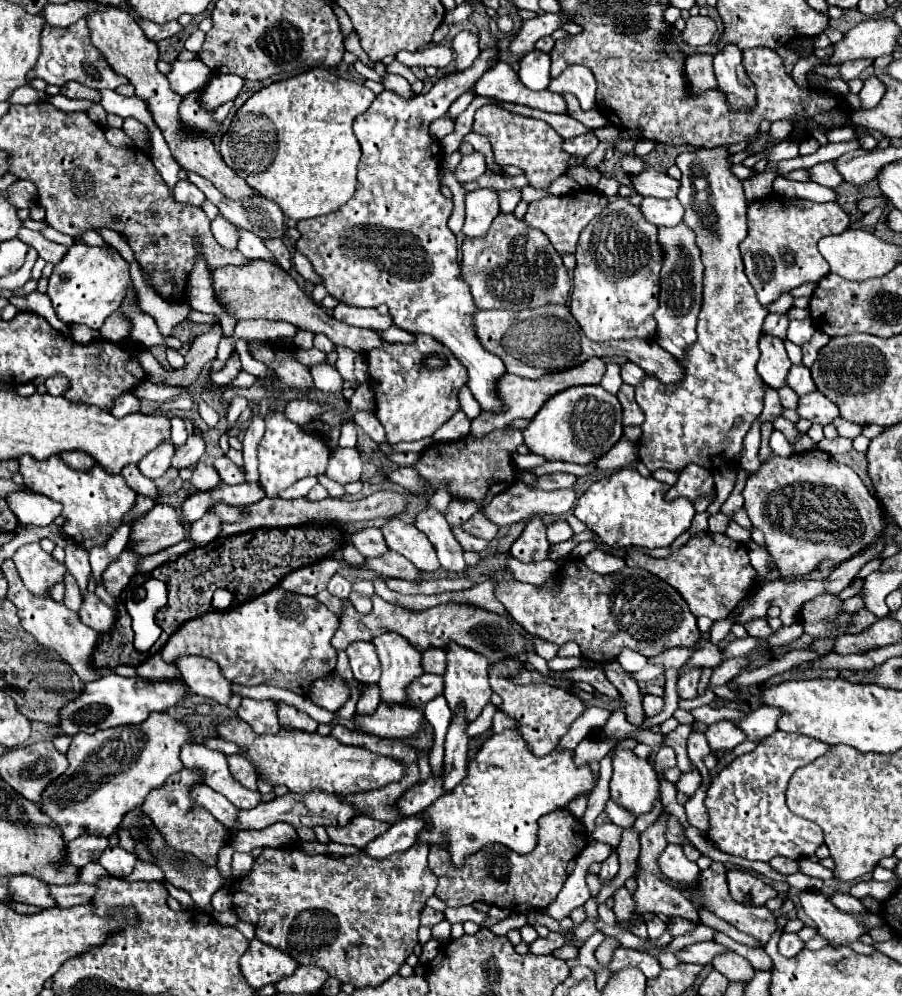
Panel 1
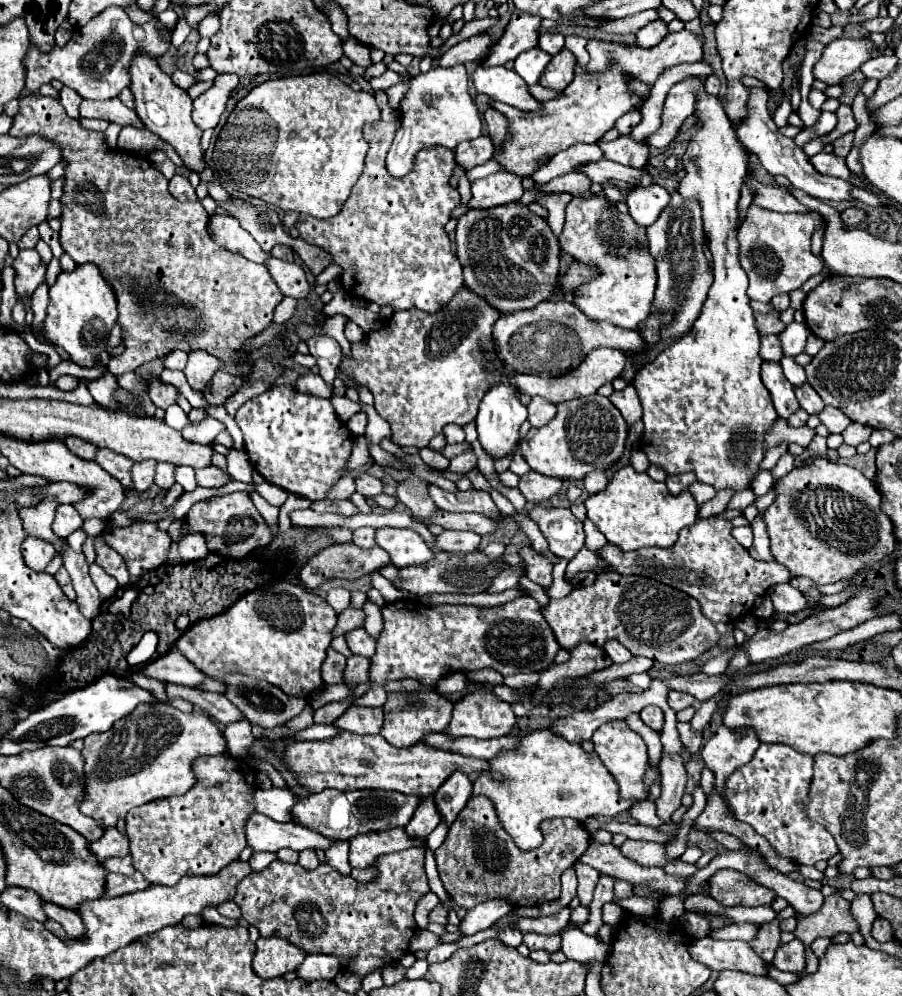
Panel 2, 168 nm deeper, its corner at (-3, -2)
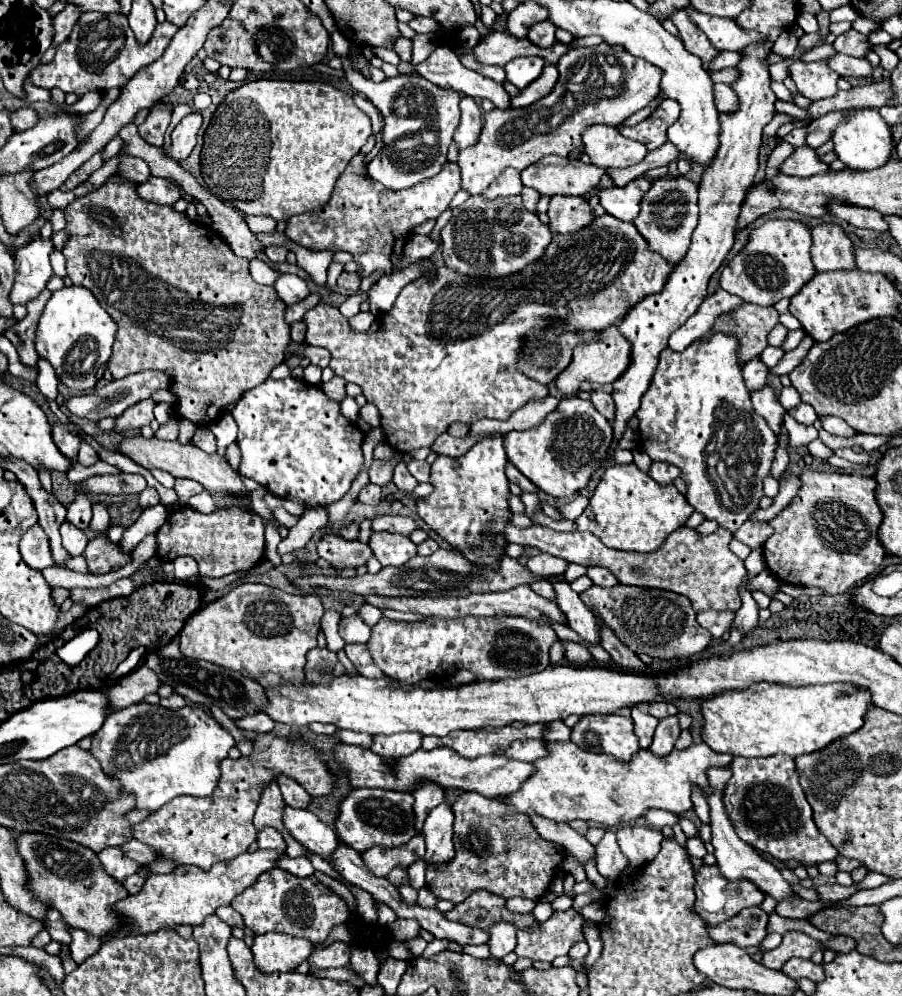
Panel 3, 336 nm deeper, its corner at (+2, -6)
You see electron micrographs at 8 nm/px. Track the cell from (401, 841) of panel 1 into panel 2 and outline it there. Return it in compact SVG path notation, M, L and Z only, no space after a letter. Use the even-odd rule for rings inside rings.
M424 798L420 802L420 808L414 812L412 820L408 822L408 826L404 830L408 832L408 836L412 840L420 840L422 846L426 848L426 838L438 826L438 822L440 822L440 816L436 812L434 800L432 798Z

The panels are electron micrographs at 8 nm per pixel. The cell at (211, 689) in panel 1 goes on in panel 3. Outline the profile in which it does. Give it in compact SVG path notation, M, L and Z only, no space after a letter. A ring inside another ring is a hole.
M141 664L137 670L123 676L115 686L107 690L107 706L113 710L123 710L131 704L139 704L147 694L159 688L159 678Z

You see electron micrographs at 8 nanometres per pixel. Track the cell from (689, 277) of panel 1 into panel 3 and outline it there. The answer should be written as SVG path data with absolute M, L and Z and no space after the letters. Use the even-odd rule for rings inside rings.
M679 176L679 178L659 178L651 182L649 192L643 194L641 210L633 224L639 228L639 232L645 236L645 240L659 252L661 256L667 256L671 264L679 264L683 258L683 252L687 252L691 244L691 232L697 224L697 184Z

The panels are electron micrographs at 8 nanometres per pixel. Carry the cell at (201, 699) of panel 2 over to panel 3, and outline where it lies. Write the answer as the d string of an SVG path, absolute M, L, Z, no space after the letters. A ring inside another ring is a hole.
M257 712L257 714L251 714L251 716L245 716L239 720L239 728L243 730L249 730L249 732L271 732L275 728L275 722L263 714L263 712Z

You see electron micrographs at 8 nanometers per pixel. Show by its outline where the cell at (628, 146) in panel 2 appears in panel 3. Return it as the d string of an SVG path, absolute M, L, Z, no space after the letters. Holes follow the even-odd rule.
M593 124L583 130L585 154L595 166L601 168L627 168L643 160L647 148L635 140L629 140L619 134L615 126Z

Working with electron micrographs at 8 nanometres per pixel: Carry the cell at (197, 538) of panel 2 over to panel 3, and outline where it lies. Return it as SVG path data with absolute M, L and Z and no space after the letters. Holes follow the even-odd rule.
M189 556L175 558L175 560L173 560L173 564L175 564L173 574L175 574L175 578L177 578L177 580L185 582L185 580L189 580L189 578L195 578L195 576L197 576L197 564L195 564L195 560L193 560L193 558L189 558Z

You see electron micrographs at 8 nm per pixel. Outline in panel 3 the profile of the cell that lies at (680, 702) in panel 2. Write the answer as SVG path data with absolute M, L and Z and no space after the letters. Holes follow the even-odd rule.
M653 702L653 704L649 704L649 708L647 708L647 712L651 714L651 716L655 716L655 718L665 718L665 716L673 716L675 712L677 712L677 708L675 708L675 704L671 704L671 702Z

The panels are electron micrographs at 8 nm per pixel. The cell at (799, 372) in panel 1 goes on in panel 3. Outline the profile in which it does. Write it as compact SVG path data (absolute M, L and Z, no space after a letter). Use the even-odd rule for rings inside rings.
M799 404L799 406L795 406L791 412L789 412L799 424L805 424L805 426L811 426L815 420L817 420L817 414L815 414L815 410L811 408L811 406L807 406L807 404Z

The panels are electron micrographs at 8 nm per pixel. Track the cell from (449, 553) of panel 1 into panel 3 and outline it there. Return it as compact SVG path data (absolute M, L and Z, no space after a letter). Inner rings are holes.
M399 462L399 464L395 466L393 482L395 482L395 486L397 486L399 490L405 490L405 492L409 492L409 494L413 494L415 486L417 486L417 480L409 474L409 470L407 470L407 464L405 464L405 462Z

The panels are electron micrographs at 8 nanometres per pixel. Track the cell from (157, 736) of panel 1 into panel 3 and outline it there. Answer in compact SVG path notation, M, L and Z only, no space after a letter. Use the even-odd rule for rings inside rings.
M139 702L107 716L99 732L95 732L93 736L91 754L101 762L103 770L109 776L115 776L121 782L123 792L133 792L137 796L137 808L157 810L175 796L211 796L221 778L219 762L227 758L233 746L233 736L197 704L189 704L179 710L167 710L159 704L153 706L147 702Z

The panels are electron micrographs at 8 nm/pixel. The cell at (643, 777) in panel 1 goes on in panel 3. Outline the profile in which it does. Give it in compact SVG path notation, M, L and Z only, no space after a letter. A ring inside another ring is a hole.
M587 714L571 728L571 742L587 752L607 752L627 762L639 750L629 714Z

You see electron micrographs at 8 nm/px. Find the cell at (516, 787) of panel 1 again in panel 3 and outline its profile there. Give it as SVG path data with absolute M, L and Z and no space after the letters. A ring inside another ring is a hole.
M573 742L549 744L551 756L533 762L537 772L527 778L523 786L507 796L507 804L519 812L535 808L541 816L555 822L569 822L575 818L593 820L603 826L617 826L641 818L651 808L663 808L677 816L691 810L691 794L697 786L703 796L713 788L707 782L707 770L713 766L731 764L731 754L715 754L707 744L691 744L685 750L673 750L669 756L655 756L649 750L639 750L629 762L615 760L607 754L585 752Z

